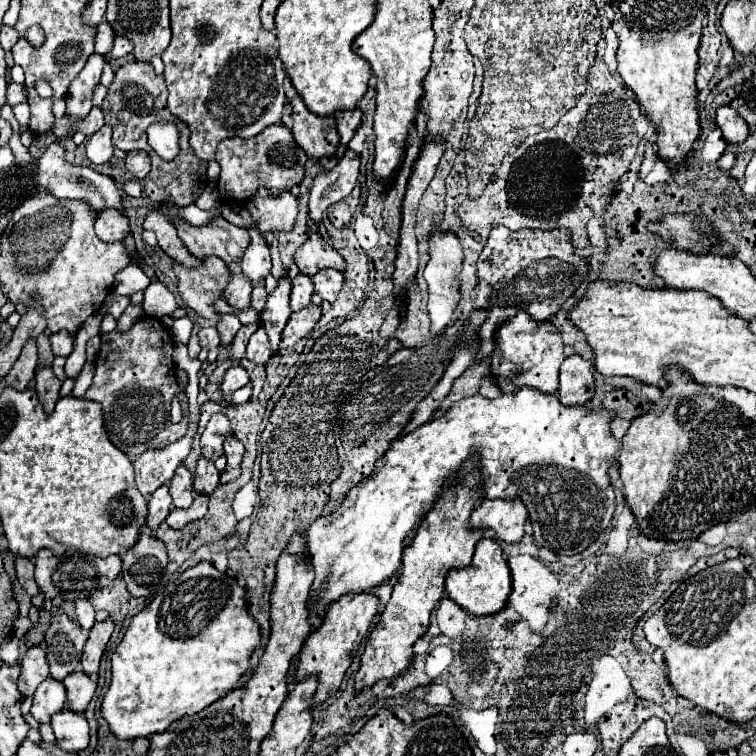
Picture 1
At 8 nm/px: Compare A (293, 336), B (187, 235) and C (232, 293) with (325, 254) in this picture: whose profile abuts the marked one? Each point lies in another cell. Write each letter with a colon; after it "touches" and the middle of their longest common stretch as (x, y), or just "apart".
A: apart
B: apart
C: apart

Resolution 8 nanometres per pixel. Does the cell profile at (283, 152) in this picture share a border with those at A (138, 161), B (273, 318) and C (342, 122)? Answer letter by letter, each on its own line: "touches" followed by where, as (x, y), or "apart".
A: apart
B: apart
C: apart

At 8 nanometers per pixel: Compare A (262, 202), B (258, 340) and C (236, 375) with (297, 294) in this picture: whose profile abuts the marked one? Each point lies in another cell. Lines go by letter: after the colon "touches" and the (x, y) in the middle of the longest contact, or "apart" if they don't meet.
A: apart
B: apart
C: apart

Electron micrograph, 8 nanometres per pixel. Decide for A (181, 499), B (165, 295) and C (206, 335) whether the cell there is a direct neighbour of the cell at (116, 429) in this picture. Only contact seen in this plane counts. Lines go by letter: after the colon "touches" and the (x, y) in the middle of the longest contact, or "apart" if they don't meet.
A: apart
B: touches (152, 316)
C: apart

